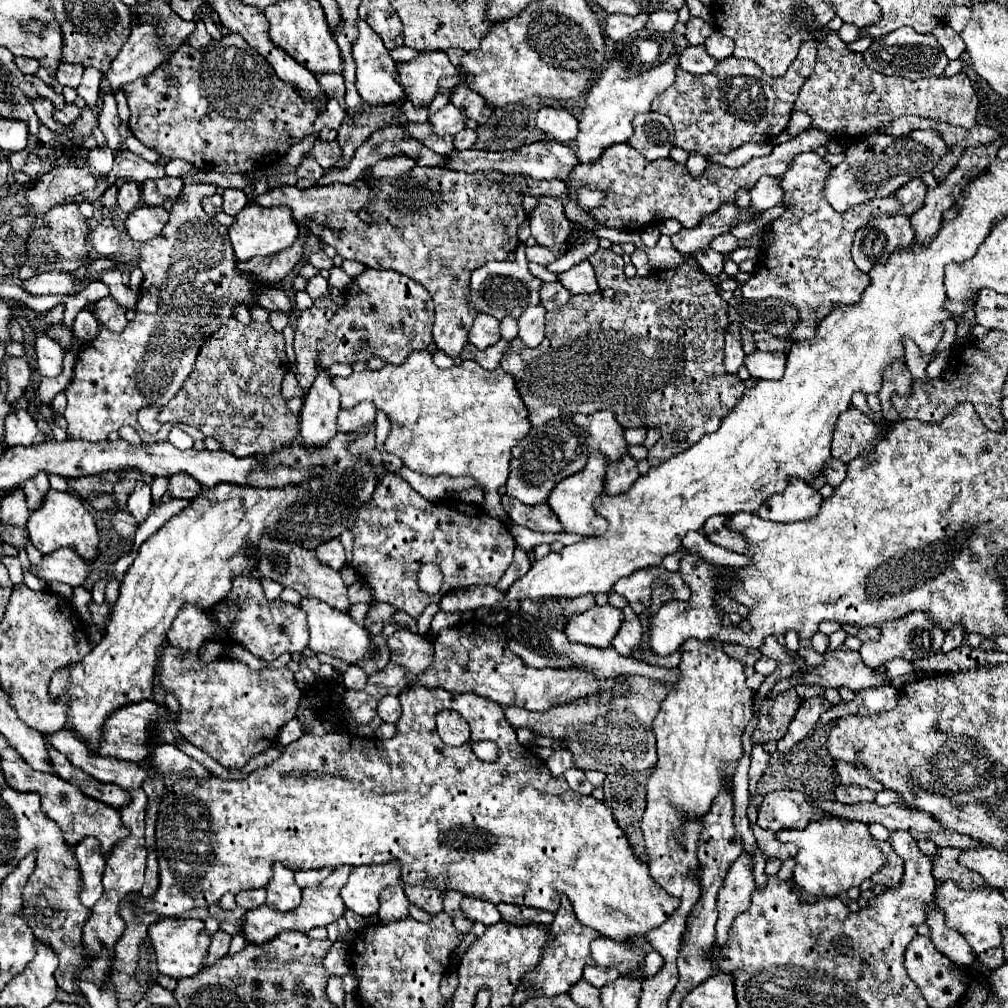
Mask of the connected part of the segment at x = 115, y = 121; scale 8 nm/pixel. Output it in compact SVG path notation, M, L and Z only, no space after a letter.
M109 92L103 98L101 106L101 116L99 116L99 128L107 140L107 146L111 148L113 154L119 154L121 150L121 136L119 136L119 116L117 116L117 102L115 96Z

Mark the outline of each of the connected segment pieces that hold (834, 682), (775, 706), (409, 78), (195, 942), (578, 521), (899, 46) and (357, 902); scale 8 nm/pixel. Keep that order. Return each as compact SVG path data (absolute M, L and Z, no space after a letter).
M841 644L837 650L827 652L825 660L819 666L811 668L809 682L821 688L847 686L855 692L859 688L889 684L889 676L887 672L877 672L865 666L859 652L853 652L845 644Z
M789 688L775 696L775 700L759 700L755 702L757 712L757 728L751 734L753 744L765 744L771 740L781 740L787 734L787 726L793 720L797 708L801 706L801 698L795 688Z
M431 50L421 54L425 56L417 56L409 62L397 64L399 84L415 106L431 104L437 94L443 94L439 92L439 78L457 74L457 68L449 62L445 52Z
M161 918L159 922L149 926L149 938L155 950L157 970L165 976L171 976L175 980L195 976L203 968L203 958L207 956L209 948L209 934L203 930L203 922L189 918L189 920L177 920L177 918Z
M599 452L591 454L591 460L587 462L587 466L581 472L561 480L553 488L553 492L549 494L547 504L559 516L559 522L563 524L565 532L575 532L575 534L583 534L583 536L599 536L607 530L607 526L609 526L607 520L593 510L595 498L605 492L605 474L607 474L605 468L607 468L607 464L611 464L611 460L607 456L601 456Z
M911 26L897 28L895 32L877 38L865 52L863 52L865 64L887 76L901 76L909 80L919 80L919 78L929 78L929 76L941 76L945 66L947 66L947 56L941 48L941 44L931 36L931 34L919 34Z
M399 864L357 866L341 888L341 898L355 914L373 916L379 910L379 892L391 884L399 884Z

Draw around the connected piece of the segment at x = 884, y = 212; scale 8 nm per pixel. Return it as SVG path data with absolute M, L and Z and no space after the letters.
M803 152L797 154L787 166L787 172L779 176L785 212L769 224L773 242L761 250L757 270L741 288L745 300L763 300L771 296L795 304L801 312L801 322L791 334L793 340L811 338L817 324L815 320L831 312L835 304L857 304L863 290L871 284L871 278L865 272L859 272L851 258L855 232L875 216L911 216L923 206L927 192L923 180L915 178L887 198L873 198L865 204L849 208L847 212L837 212L827 202L823 192L829 170L831 164L823 156L817 152Z

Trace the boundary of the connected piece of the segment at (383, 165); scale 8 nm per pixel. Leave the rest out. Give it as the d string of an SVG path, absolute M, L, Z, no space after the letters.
M399 154L399 156L391 156L391 158L379 160L375 166L371 166L371 174L375 178L385 178L385 176L395 178L395 176L401 176L405 172L411 172L415 166L417 166L417 162L415 162L413 156Z

